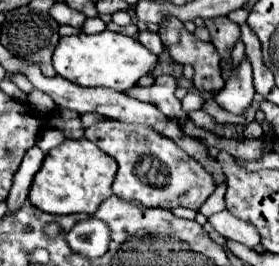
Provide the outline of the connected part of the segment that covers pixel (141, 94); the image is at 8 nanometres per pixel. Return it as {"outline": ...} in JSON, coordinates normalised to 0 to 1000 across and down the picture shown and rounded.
{"outline":[[[566,286],[552,323],[530,323],[530,331],[480,323],[480,331],[459,338],[459,353],[509,376],[509,383],[552,391],[609,451],[659,466],[674,451],[674,436],[659,429],[645,376],[624,361],[624,338],[631,338],[631,293],[624,286]]]}

